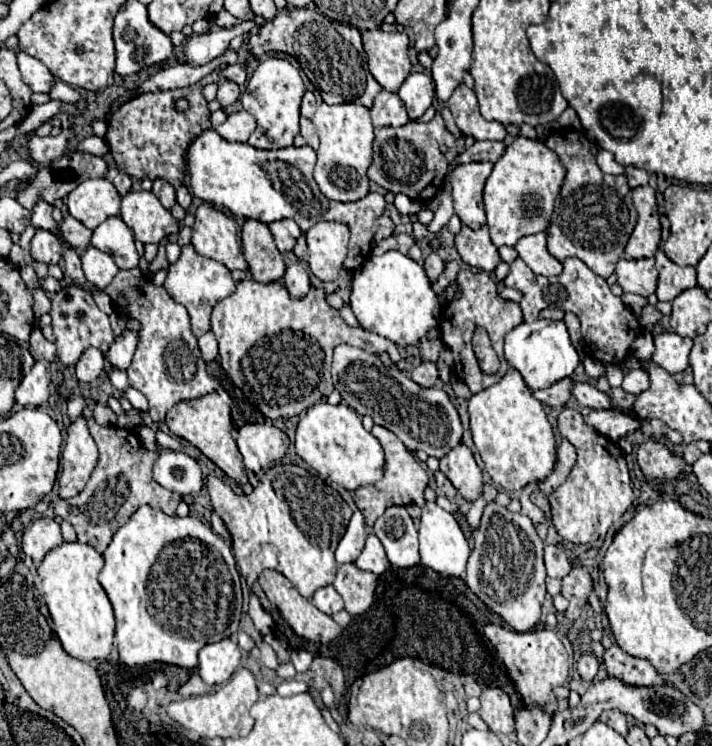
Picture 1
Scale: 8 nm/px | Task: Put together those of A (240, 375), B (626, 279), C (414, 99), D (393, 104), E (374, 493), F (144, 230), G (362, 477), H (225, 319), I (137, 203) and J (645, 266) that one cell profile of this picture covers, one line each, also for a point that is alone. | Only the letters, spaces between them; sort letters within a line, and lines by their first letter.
A H
B J
C
D
E
F I
G

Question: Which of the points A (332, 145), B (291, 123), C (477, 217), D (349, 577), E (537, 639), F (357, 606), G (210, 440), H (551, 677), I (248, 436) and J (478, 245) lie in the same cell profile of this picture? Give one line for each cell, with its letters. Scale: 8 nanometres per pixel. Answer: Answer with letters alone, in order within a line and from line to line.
A
B
C
D F
E H
G
I
J

